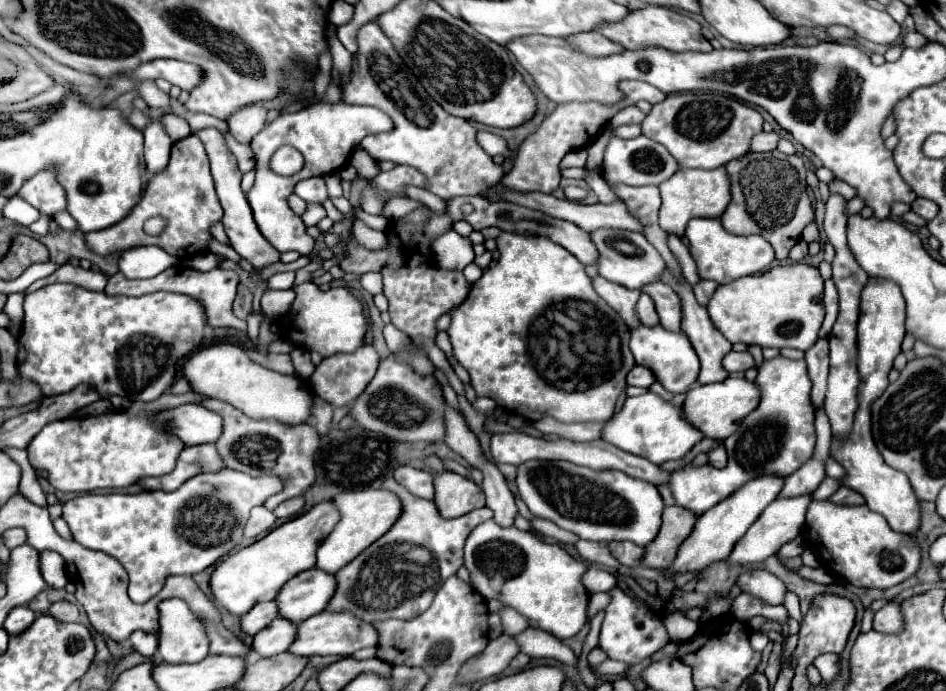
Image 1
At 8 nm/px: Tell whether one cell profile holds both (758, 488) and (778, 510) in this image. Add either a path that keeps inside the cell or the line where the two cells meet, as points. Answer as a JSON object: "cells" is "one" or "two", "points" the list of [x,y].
{"cells":"two","points":[[727,560],[736,542],[744,537],[744,534],[756,522],[760,514],[779,497]]}

